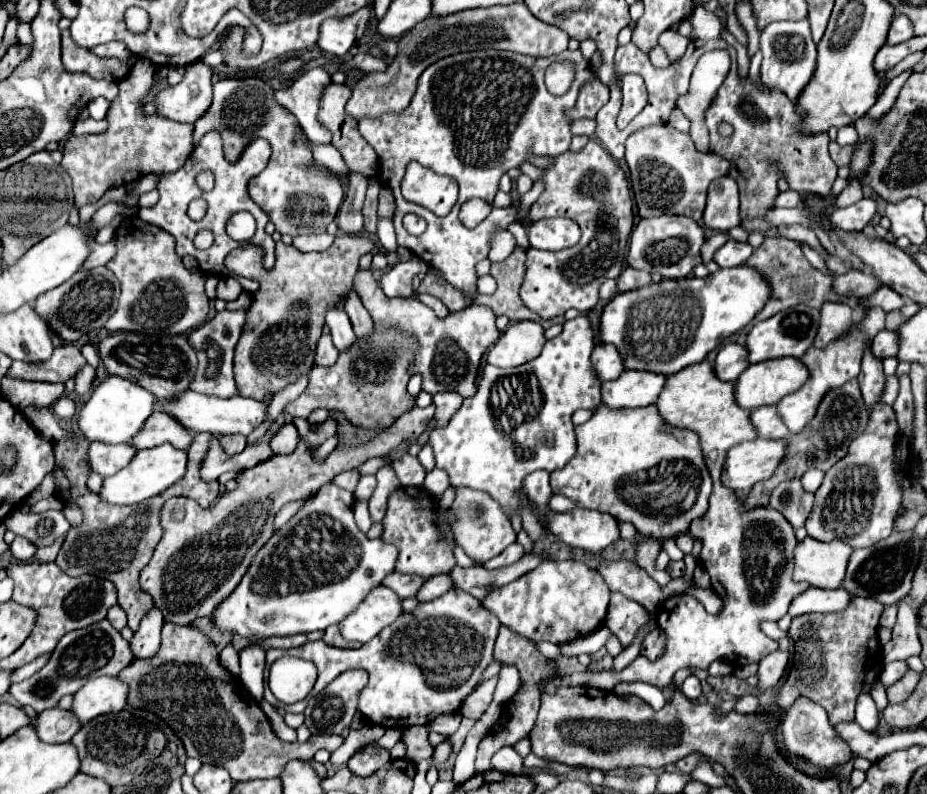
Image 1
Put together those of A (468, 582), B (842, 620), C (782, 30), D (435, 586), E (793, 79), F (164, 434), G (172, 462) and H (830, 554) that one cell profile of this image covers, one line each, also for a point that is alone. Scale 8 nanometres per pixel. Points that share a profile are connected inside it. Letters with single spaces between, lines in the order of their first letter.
A
B
C E
D
F
G
H

